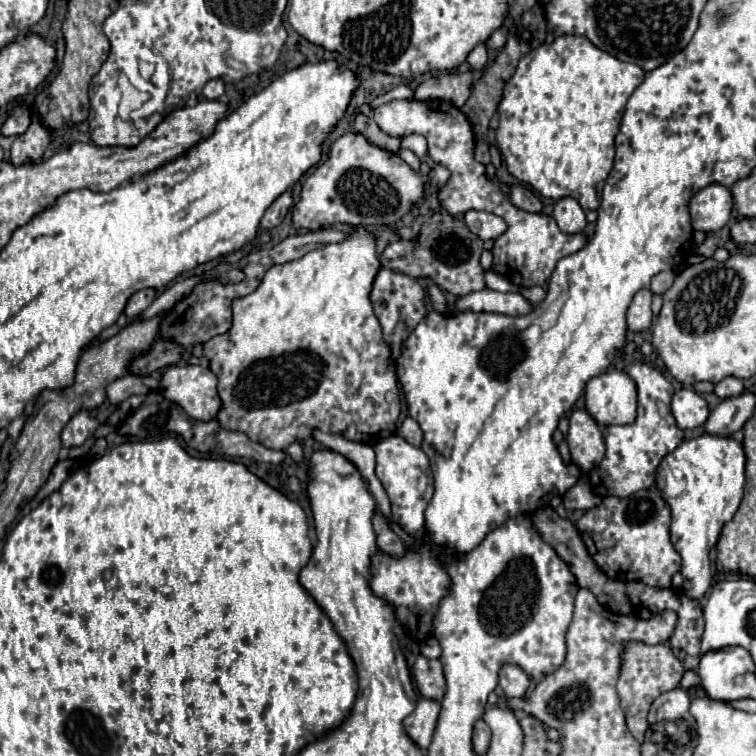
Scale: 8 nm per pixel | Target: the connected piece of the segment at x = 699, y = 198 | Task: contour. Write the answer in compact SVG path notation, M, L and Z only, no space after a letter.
M711 184L693 194L689 200L691 226L699 232L717 232L721 230L731 216L733 198L729 188L721 184Z

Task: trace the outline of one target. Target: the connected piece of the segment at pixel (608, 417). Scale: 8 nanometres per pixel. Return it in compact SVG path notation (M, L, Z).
M619 370L591 378L585 386L585 410L599 426L631 424L637 412L635 382Z

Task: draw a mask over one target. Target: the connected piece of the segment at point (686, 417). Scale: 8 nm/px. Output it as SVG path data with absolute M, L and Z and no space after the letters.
M683 388L683 390L677 390L673 394L673 400L671 400L671 410L673 410L673 416L677 420L677 426L681 430L687 430L687 428L699 428L705 424L705 420L709 418L709 408L707 408L707 402L695 394L693 390L689 388Z

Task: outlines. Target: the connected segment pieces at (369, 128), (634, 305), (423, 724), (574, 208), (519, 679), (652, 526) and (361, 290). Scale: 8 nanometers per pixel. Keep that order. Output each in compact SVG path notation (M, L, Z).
M359 114L355 118L355 130L359 134L363 134L371 144L383 148L383 150L389 150L389 152L399 152L399 144L401 144L401 138L391 138L387 136L377 124L373 118L367 118L365 114Z
M639 290L627 310L627 328L631 332L643 332L651 326L651 290Z
M421 698L417 708L403 720L405 732L419 748L427 748L431 744L439 712L441 712L441 704L437 700Z
M561 198L555 204L553 218L555 218L559 230L565 234L579 234L587 226L585 212L575 198Z
M503 664L499 670L499 686L507 698L519 698L525 696L529 688L529 676L515 664Z
M647 488L631 494L629 498L617 498L617 496L607 496L603 502L591 510L587 510L581 520L577 522L579 534L591 554L591 558L597 562L597 566L611 576L613 580L621 582L633 582L639 580L647 586L653 588L667 588L671 586L671 576L679 570L681 558L671 546L669 540L669 522L671 522L671 510L669 504L665 502L663 494L657 488Z
M359 226L355 232L349 232L345 236L345 240L339 244L327 244L323 248L311 250L309 254L305 254L299 260L271 266L265 272L263 280L255 292L251 292L243 298L237 298L233 302L233 326L231 326L231 330L227 334L215 336L203 344L203 354L209 358L209 366L215 372L215 376L219 378L217 390L219 390L219 396L223 400L223 410L217 416L219 424L225 430L245 432L253 442L259 442L271 450L285 450L291 442L309 438L313 428L319 428L323 432L331 432L331 434L341 434L347 440L365 442L371 446L377 444L379 440L395 434L397 418L401 412L399 384L397 384L397 376L395 376L395 360L391 356L391 348L387 346L387 342L381 336L381 326L379 326L379 320L373 312L373 304L369 298L371 284L373 284L379 270L381 270L381 264L379 264L379 256L377 256L375 234L371 234L365 226Z

